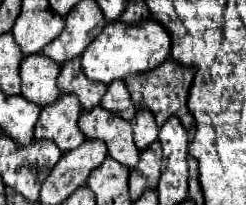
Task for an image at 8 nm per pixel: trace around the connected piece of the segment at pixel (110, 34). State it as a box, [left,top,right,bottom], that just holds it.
[82,18,170,84]

